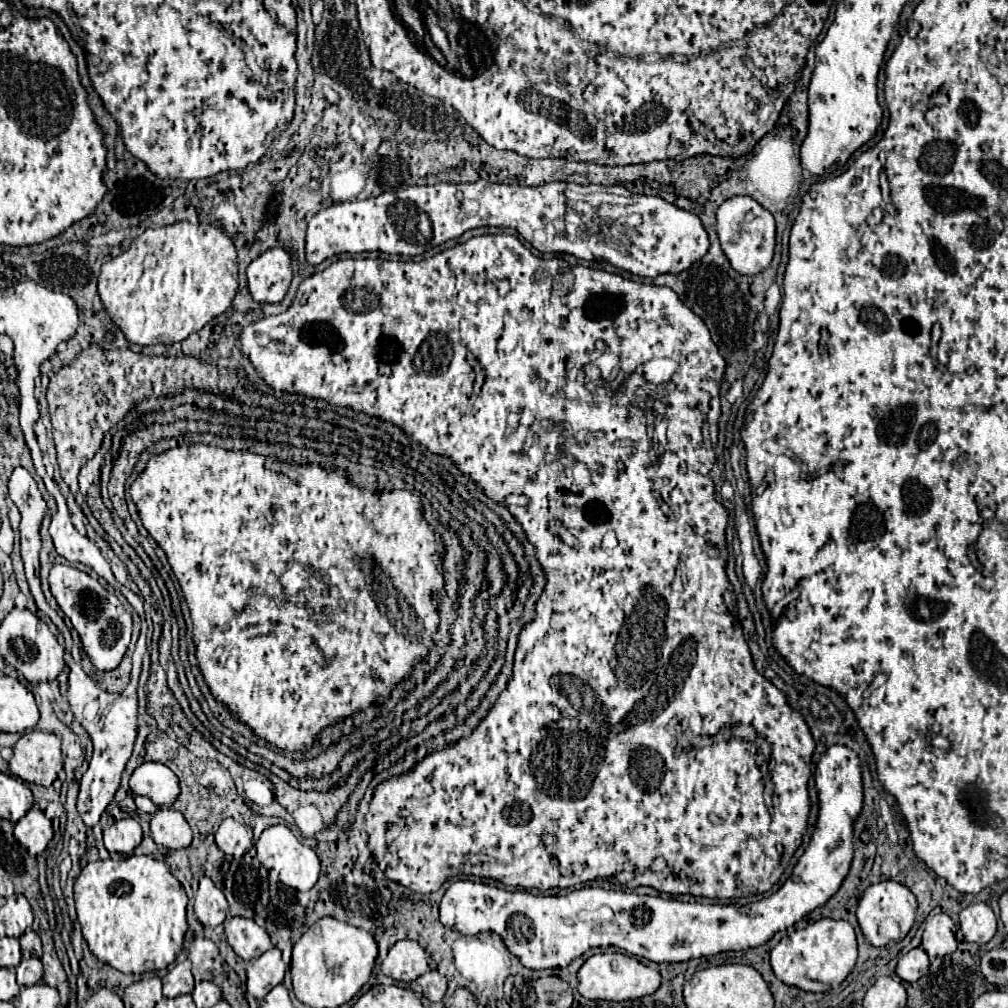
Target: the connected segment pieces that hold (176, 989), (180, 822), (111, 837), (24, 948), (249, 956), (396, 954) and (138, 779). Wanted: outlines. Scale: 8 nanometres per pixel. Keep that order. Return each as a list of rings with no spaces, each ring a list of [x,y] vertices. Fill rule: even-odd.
[[[183,960],[163,976],[163,996],[175,998],[189,992],[193,992],[193,974],[189,960]]]
[[[161,808],[151,818],[151,838],[165,848],[187,848],[191,844],[191,828],[181,812],[173,808]]]
[[[125,818],[103,830],[105,848],[117,854],[131,854],[141,844],[141,824],[133,818]]]
[[[31,928],[21,936],[21,952],[23,956],[41,956],[41,940],[37,934],[31,932]]]
[[[241,916],[229,918],[223,922],[223,926],[225,926],[225,936],[229,946],[245,962],[259,958],[261,954],[273,948],[269,934],[249,918],[241,918]]]
[[[399,940],[381,964],[385,976],[399,982],[411,982],[429,970],[429,956],[415,940]]]
[[[143,762],[131,774],[129,786],[135,794],[147,796],[157,806],[171,806],[179,796],[177,776],[159,762]]]

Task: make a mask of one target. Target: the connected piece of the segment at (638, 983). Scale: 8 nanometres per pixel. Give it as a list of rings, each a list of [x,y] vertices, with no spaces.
[[[605,952],[605,954],[593,954],[579,968],[577,990],[581,996],[591,1000],[621,1002],[621,1000],[633,1000],[653,994],[659,986],[661,986],[661,974],[655,968],[641,964],[635,956],[627,956],[621,952]]]

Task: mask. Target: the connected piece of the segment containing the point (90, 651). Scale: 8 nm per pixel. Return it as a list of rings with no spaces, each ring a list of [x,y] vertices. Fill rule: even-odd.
[[[55,564],[49,574],[49,584],[51,584],[51,592],[53,592],[59,608],[73,622],[73,628],[77,630],[83,650],[91,658],[93,666],[103,672],[115,670],[129,648],[131,628],[133,628],[131,614],[123,608],[123,604],[117,600],[115,594],[107,592],[99,584],[97,578],[93,578],[87,572],[81,572],[73,566]]]

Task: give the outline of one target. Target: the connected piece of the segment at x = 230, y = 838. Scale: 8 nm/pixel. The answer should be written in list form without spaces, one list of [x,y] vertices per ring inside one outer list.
[[[227,818],[215,832],[215,842],[227,856],[243,858],[243,854],[253,846],[253,832],[249,826]]]

